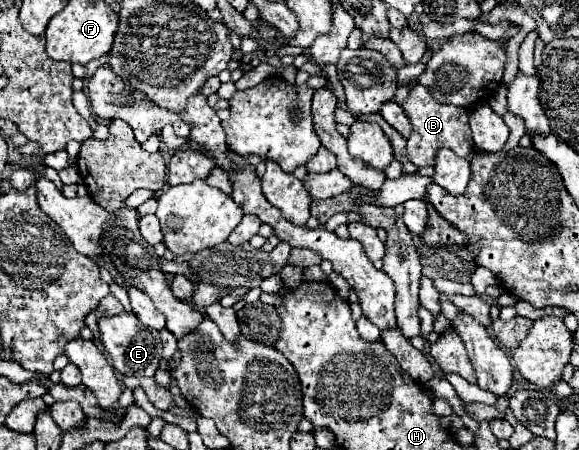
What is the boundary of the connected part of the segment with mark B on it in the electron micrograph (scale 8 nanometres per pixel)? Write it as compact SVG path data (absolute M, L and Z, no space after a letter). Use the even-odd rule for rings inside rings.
M415 85L409 91L409 97L401 103L401 107L405 109L411 125L413 125L413 133L411 139L407 143L407 157L413 165L417 167L429 167L435 161L437 149L441 147L449 147L451 151L455 151L457 155L465 157L473 151L473 141L471 141L471 129L469 129L469 121L467 121L467 111L455 105L441 105L433 99L433 95L429 93L427 87L423 85Z

